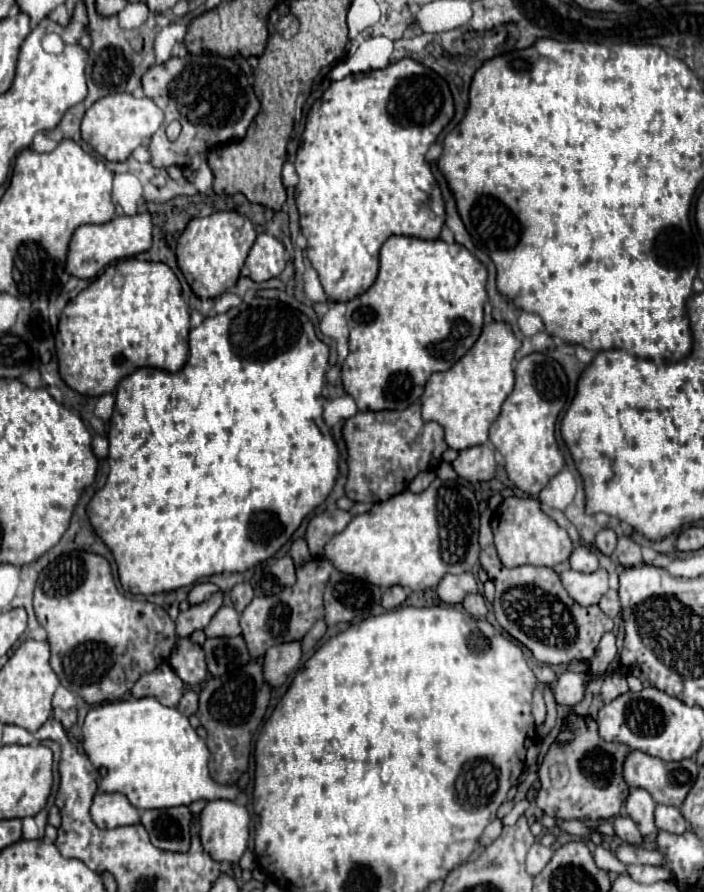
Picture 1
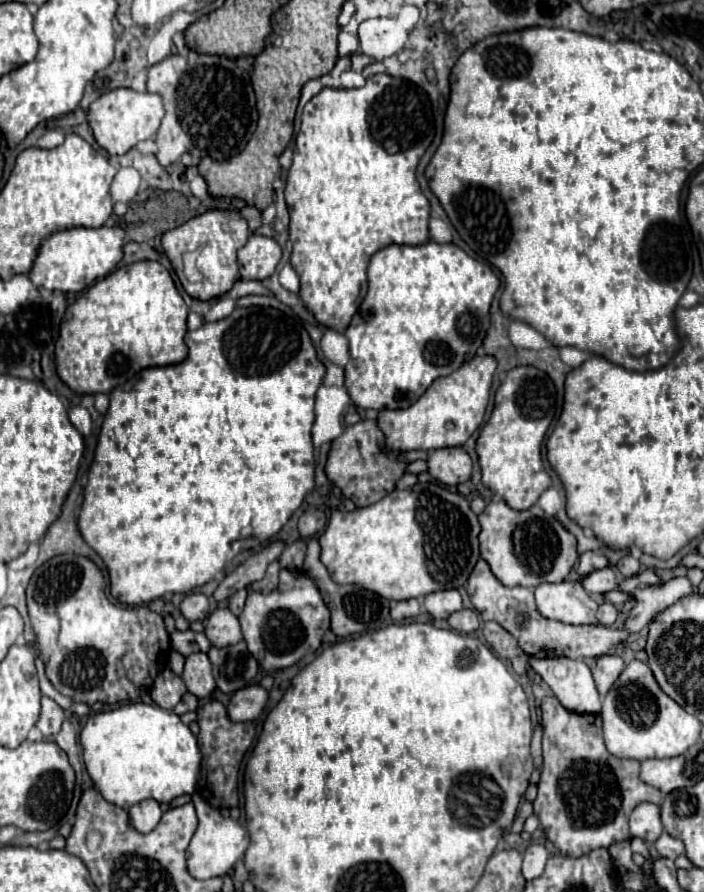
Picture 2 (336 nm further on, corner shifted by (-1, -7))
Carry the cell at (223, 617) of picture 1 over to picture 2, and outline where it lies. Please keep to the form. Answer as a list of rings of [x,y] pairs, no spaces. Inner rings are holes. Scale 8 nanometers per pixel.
[[[218,607],[208,617],[204,633],[214,647],[230,647],[230,645],[236,645],[238,641],[242,641],[238,617],[226,607]]]

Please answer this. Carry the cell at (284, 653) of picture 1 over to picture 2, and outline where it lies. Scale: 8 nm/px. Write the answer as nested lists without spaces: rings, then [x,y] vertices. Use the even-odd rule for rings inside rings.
[[[248,685],[238,689],[228,703],[228,713],[232,721],[254,721],[268,701],[268,691],[262,685]]]

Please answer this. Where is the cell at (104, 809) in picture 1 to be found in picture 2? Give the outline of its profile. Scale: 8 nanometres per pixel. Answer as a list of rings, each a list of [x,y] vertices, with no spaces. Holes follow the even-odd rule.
[[[146,799],[146,801],[130,807],[128,815],[130,815],[130,825],[138,833],[146,835],[146,833],[150,833],[158,825],[158,821],[162,817],[162,811],[160,811],[160,803],[158,801]]]

